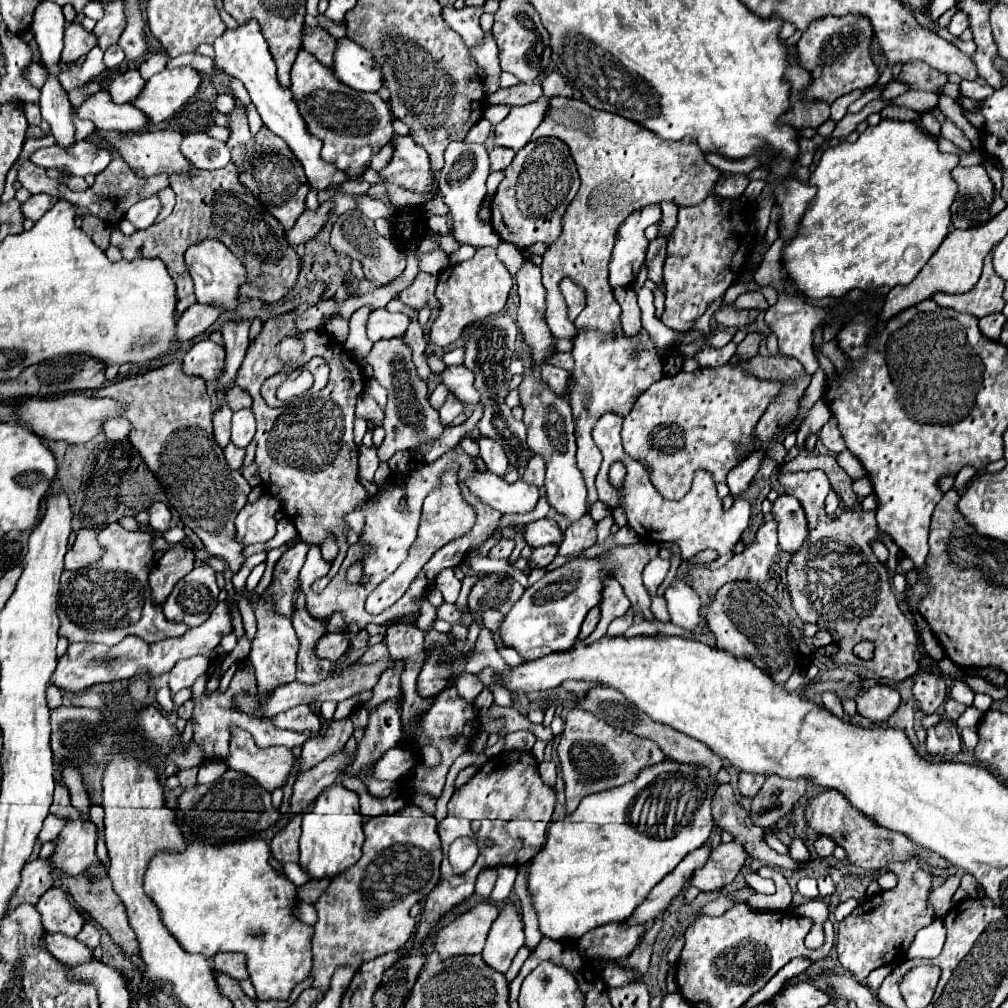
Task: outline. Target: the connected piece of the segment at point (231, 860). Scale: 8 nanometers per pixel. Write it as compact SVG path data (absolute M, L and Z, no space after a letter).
M254 837L246 838L246 842L238 842L238 844L224 844L224 846L214 846L214 844L202 844L202 842L192 842L186 846L186 850L182 854L176 854L176 852L164 852L164 854L158 854L156 858L152 858L148 870L146 870L146 876L144 876L144 890L146 894L156 902L156 906L160 908L160 914L162 914L162 922L166 924L166 928L170 930L170 934L180 942L180 946L186 950L186 952L192 952L192 954L204 954L206 958L212 958L216 952L240 952L246 956L246 966L248 966L248 974L250 974L250 980L256 988L256 994L258 994L258 1000L288 1000L292 990L304 982L308 976L310 976L310 966L312 966L312 954L310 954L310 938L314 934L312 926L306 926L302 924L300 920L296 920L294 916L294 908L298 904L298 888L280 872L276 872L270 864L268 864L268 858L270 858L270 848L268 848L268 842L264 842L261 838Z

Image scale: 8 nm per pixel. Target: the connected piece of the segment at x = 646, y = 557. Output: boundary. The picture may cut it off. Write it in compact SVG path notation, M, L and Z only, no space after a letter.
M644 540L630 546L612 546L602 554L602 562L608 562L608 568L614 570L614 578L622 584L632 608L642 610L646 620L654 620L654 616L650 612L650 594L642 584L642 570L658 556L658 550L660 544L656 546L654 542Z

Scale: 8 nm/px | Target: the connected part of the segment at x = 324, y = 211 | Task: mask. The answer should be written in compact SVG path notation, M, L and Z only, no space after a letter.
M324 202L324 204L320 204L320 208L314 210L314 212L306 210L306 212L298 218L298 222L286 232L288 242L290 242L292 246L298 246L298 244L304 244L304 242L308 242L310 238L314 238L314 236L318 234L318 230L324 226L326 218L328 218L328 208L330 208L330 202Z

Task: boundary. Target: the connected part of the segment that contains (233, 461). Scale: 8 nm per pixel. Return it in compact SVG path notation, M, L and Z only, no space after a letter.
M228 444L224 448L224 456L226 456L226 462L230 464L232 470L238 470L242 466L242 458L244 458L244 450L242 448L236 448L234 444Z

